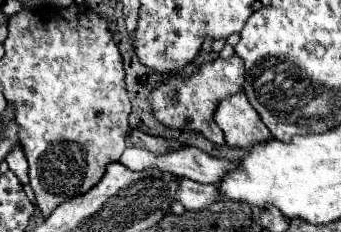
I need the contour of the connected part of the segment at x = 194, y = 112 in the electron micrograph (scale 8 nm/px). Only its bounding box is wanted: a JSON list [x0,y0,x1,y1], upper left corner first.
[152,57,244,145]

